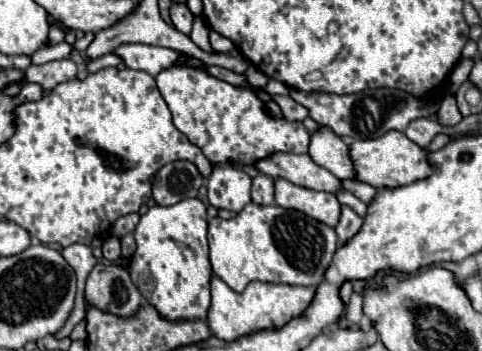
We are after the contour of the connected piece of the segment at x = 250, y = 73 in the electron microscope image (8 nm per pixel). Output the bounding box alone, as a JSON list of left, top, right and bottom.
[245,66,269,88]

